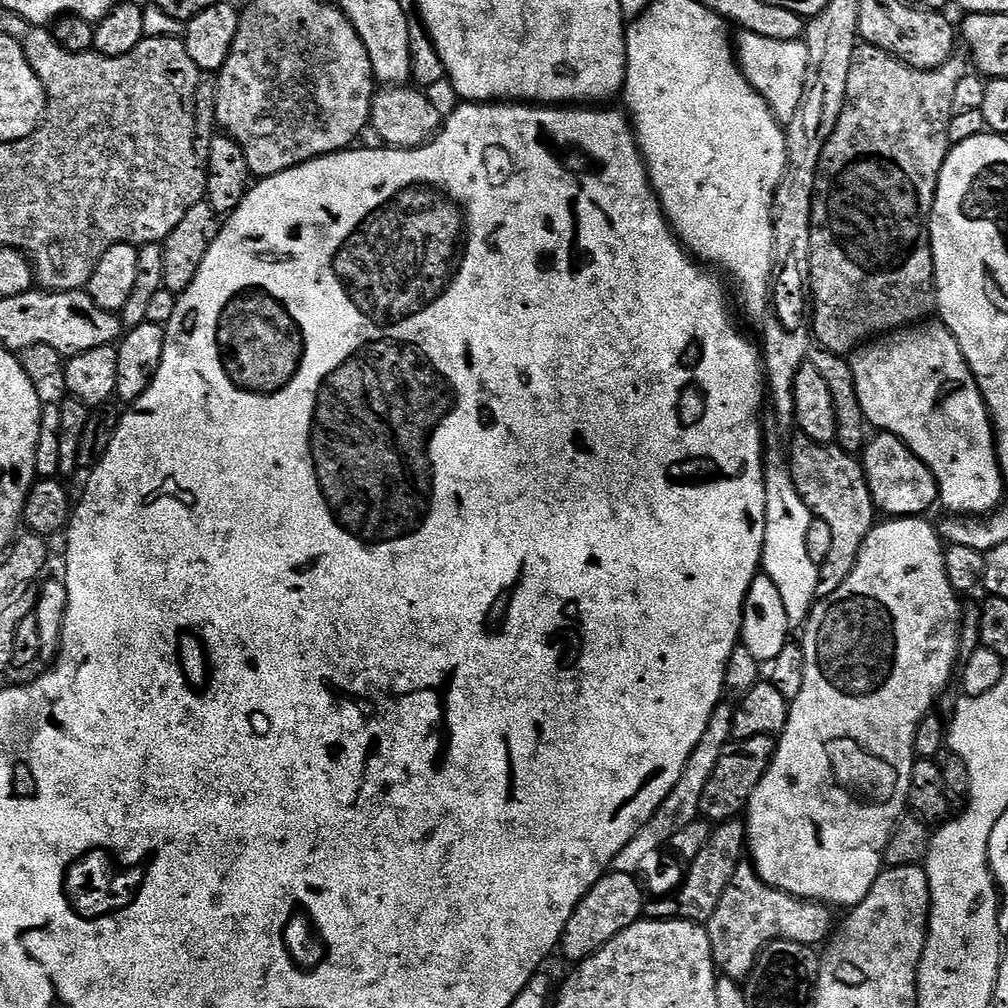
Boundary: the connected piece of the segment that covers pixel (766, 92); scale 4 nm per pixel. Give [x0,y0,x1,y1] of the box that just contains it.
[734,31,808,122]

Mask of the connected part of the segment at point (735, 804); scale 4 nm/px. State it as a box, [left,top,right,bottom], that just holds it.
[700,736,776,822]

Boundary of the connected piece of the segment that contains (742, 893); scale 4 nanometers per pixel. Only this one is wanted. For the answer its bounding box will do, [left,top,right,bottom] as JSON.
[706,863,834,982]

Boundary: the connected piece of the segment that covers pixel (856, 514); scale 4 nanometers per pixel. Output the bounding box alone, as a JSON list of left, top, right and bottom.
[790,434,878,598]

